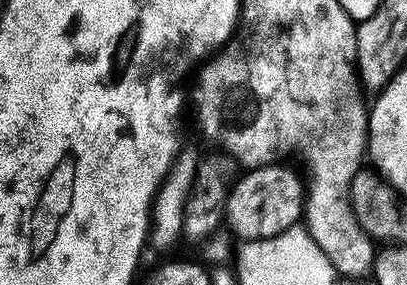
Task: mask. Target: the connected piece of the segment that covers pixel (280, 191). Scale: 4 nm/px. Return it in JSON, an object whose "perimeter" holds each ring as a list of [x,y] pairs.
{"perimeter":[[[273,164],[271,166],[257,166],[247,171],[245,178],[241,177],[228,194],[228,205],[225,207],[225,221],[241,241],[272,238],[282,231],[297,225],[303,217],[306,205],[306,182],[299,178],[288,164]]]}

